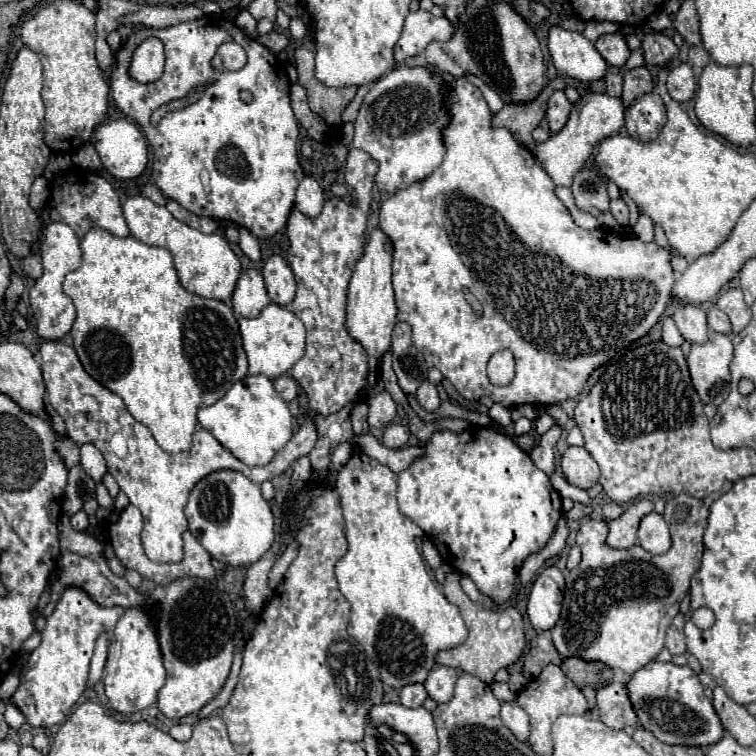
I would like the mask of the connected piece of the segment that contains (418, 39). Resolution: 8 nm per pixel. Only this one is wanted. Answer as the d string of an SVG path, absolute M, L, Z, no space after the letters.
M424 10L410 12L406 16L402 36L394 46L394 62L398 66L408 58L420 56L430 42L434 42L434 40L446 42L452 36L454 36L454 26L444 16L436 18Z

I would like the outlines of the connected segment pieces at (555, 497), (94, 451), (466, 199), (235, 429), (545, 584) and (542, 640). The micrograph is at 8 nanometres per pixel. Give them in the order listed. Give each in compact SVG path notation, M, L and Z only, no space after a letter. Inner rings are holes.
M474 426L474 428L470 428L470 430L462 432L462 434L438 432L438 434L434 434L434 436L426 442L424 448L426 448L424 458L418 458L410 468L406 468L404 472L398 474L398 506L400 506L400 512L402 512L404 516L412 518L428 536L436 538L436 540L432 540L432 542L434 542L434 546L438 548L438 552L440 552L440 556L444 558L446 564L452 564L458 572L470 576L470 578L474 580L474 584L476 584L484 594L492 596L498 604L506 602L506 600L516 592L516 590L514 590L514 588L516 588L514 584L516 584L516 580L518 580L518 568L522 566L524 558L530 556L530 554L534 554L534 552L538 552L540 548L544 548L546 542L550 540L550 536L552 536L552 532L554 532L554 528L556 528L556 522L558 522L560 516L562 516L560 495L552 488L548 476L534 466L534 462L530 460L530 456L528 456L512 438L500 434L500 432L492 430L492 428Z
M82 444L80 446L80 464L84 468L84 472L94 480L100 482L102 476L106 474L106 462L102 452L94 446L94 444Z
M458 78L458 80L452 80L452 82L454 82L454 92L450 92L448 100L446 100L450 116L452 116L452 122L444 130L444 144L446 144L444 162L440 164L440 168L436 168L434 174L412 184L406 190L396 192L392 198L382 202L382 206L380 206L380 228L390 236L394 248L392 284L394 296L396 296L398 320L400 322L408 322L412 326L412 342L414 342L414 346L422 354L432 356L432 358L424 358L426 364L438 368L444 374L444 378L448 378L456 386L456 390L468 400L478 400L482 396L490 396L494 402L500 402L504 406L508 406L508 408L520 406L520 404L550 406L550 404L560 404L560 402L572 400L582 392L582 388L588 382L590 374L598 366L602 366L604 362L614 358L616 352L620 352L622 348L630 346L634 340L646 336L652 330L652 326L658 324L664 308L670 302L672 276L674 276L672 266L670 266L672 254L666 248L658 246L656 242L648 242L646 244L636 236L622 238L622 236L616 236L616 234L600 230L600 228L584 230L584 228L576 226L572 216L570 216L570 212L568 212L568 208L554 194L554 188L556 188L554 182L546 176L542 166L536 162L534 154L526 147L520 146L506 128L492 128L490 126L492 112L488 110L488 104L486 104L482 92L474 84L470 84L466 78ZM538 254L554 254L554 258L558 258L558 262L538 262ZM502 348L506 348L506 350L510 350L514 354L514 358L516 358L516 376L508 386L494 386L486 376L486 364L488 364L490 356L500 352Z
M246 376L236 382L216 404L198 410L198 422L246 466L266 466L292 438L292 414L288 404L278 398L272 380L266 376Z
M556 566L546 568L528 596L528 618L536 630L550 630L560 618L564 600L564 576Z
M542 632L532 640L530 650L524 656L524 678L534 680L542 672L542 668L552 664L552 662L560 664L562 658L560 658L560 654L556 652L556 648L552 644L550 632Z

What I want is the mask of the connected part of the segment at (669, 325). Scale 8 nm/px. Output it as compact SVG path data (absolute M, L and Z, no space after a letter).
M666 318L666 320L664 320L662 336L664 336L664 342L670 344L670 346L680 346L680 344L684 342L684 338L682 338L682 334L678 332L678 328L676 328L676 324L674 324L672 318Z

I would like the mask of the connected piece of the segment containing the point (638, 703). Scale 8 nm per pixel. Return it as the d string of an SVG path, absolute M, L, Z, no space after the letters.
M654 660L628 680L628 690L640 724L664 744L704 748L724 736L722 722L712 702L706 698L698 674L688 666Z

